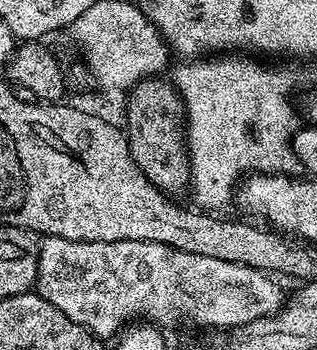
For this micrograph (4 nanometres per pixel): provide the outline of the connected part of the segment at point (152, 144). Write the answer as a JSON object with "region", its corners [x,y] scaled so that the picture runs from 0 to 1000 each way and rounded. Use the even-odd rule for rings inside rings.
{"region":[[[521,220],[445,226],[401,263],[407,309],[394,317],[394,351],[407,389],[407,423],[426,471],[464,503],[470,520],[524,551],[584,546],[596,531],[596,417],[584,411],[584,300],[549,240]]]}

